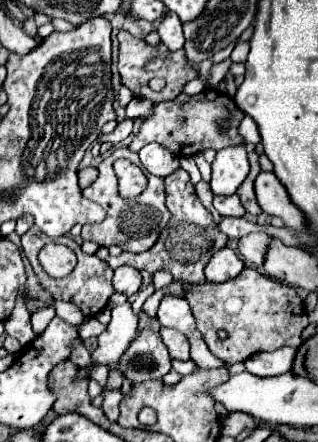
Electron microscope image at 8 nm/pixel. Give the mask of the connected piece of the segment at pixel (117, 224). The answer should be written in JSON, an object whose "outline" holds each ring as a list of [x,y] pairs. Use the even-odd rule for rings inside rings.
{"outline":[[[118,148],[116,152],[112,152],[108,158],[104,158],[100,164],[98,164],[98,170],[100,170],[100,176],[96,178],[94,184],[90,184],[82,194],[88,198],[88,200],[94,200],[96,204],[100,204],[104,210],[106,210],[106,218],[100,222],[100,224],[84,224],[82,226],[82,240],[92,240],[100,246],[112,246],[112,244],[118,244],[122,250],[126,252],[146,252],[148,248],[152,248],[152,244],[156,244],[158,236],[162,234],[162,230],[168,226],[170,222],[170,212],[166,208],[166,194],[164,194],[164,178],[160,176],[152,176],[142,166],[138,153],[132,152],[130,148]],[[116,158],[128,158],[130,162],[133,162],[138,167],[142,168],[148,178],[148,192],[142,192],[138,198],[134,200],[122,200],[118,196],[118,186],[116,186],[116,174],[112,170],[112,164]]]}

